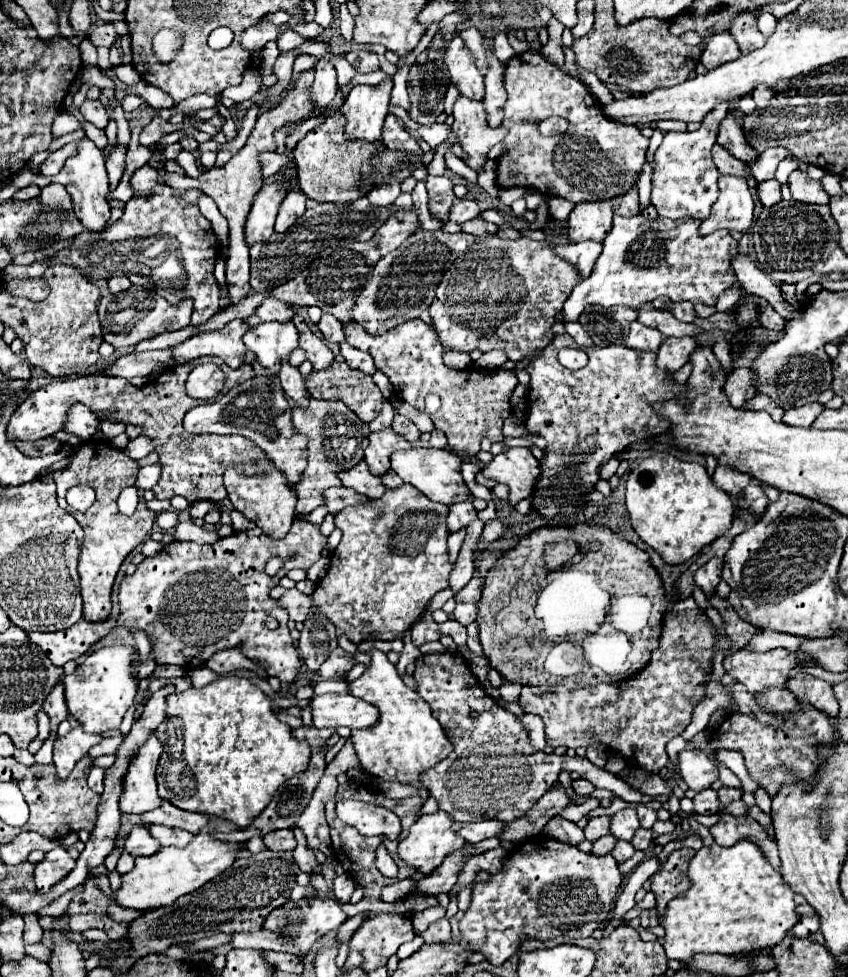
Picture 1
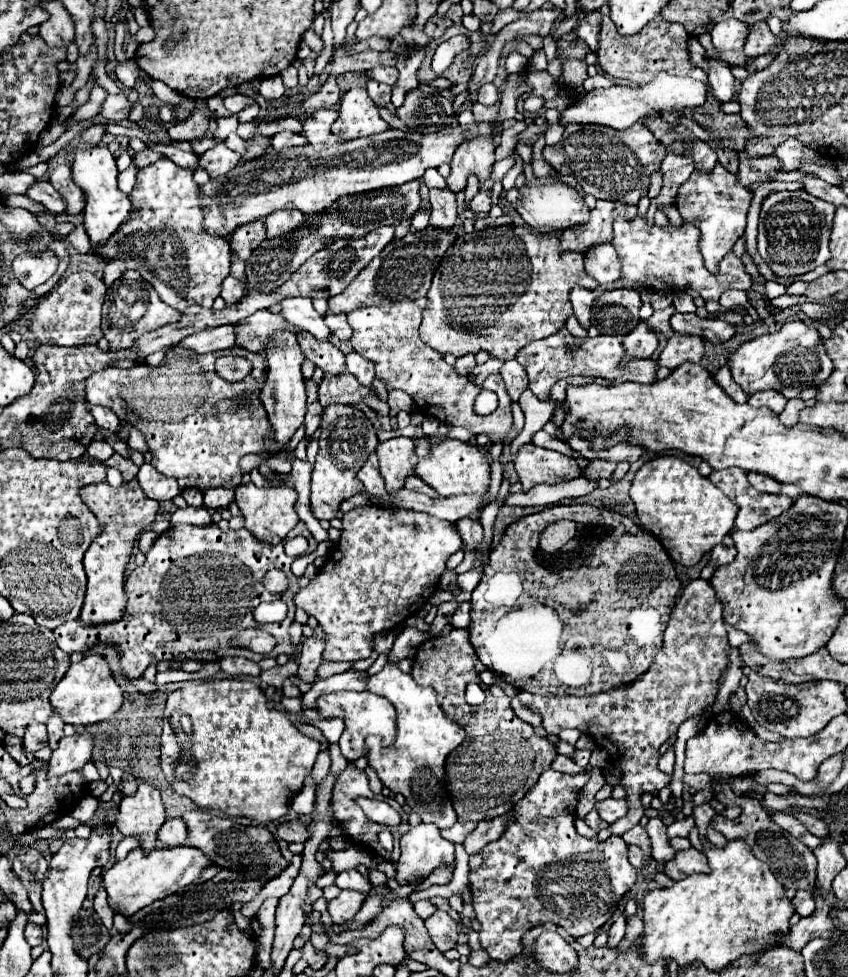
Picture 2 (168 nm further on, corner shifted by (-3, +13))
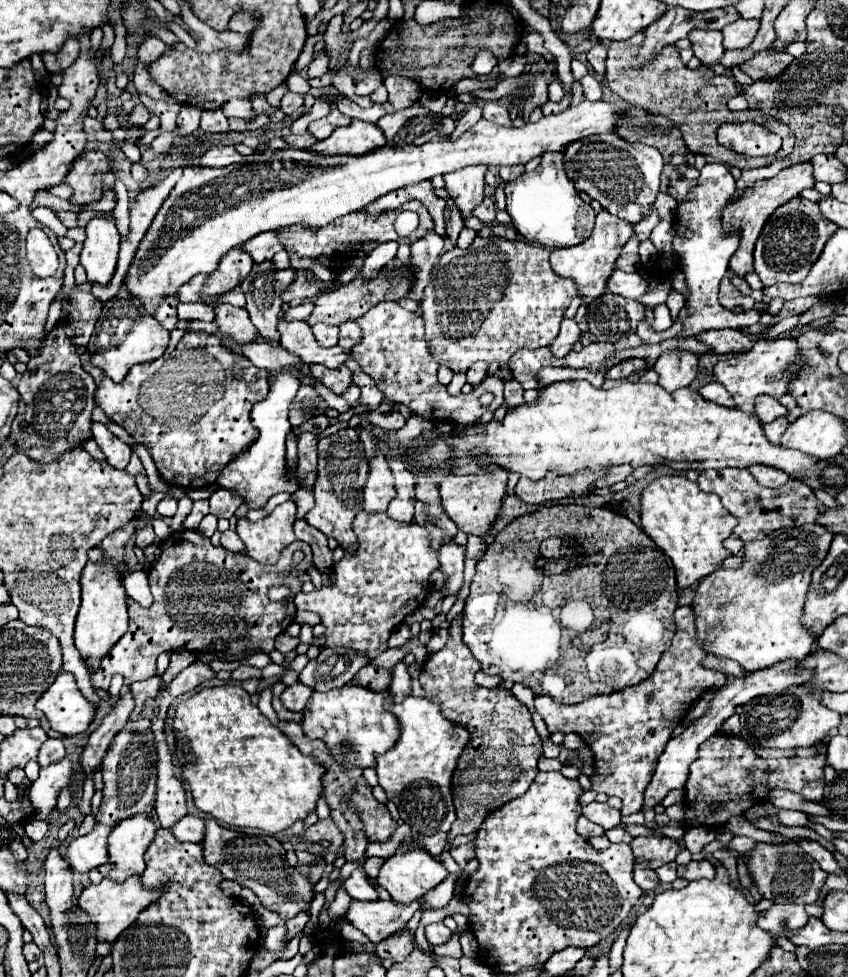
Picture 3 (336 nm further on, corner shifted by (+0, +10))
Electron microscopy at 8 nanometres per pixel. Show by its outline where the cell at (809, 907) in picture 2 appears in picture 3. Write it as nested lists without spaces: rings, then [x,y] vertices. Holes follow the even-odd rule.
[[[774,904],[758,918],[758,926],[774,936],[786,936],[788,932],[798,932],[806,926],[806,922],[808,914],[804,912],[804,906],[794,904]]]

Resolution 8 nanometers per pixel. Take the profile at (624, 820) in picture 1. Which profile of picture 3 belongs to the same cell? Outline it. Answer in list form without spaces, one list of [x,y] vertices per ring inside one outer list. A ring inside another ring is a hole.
[[[592,802],[588,806],[582,808],[582,814],[592,820],[594,824],[602,826],[604,830],[610,830],[614,826],[620,824],[620,810],[616,808],[610,808],[608,804],[598,804],[598,802]]]

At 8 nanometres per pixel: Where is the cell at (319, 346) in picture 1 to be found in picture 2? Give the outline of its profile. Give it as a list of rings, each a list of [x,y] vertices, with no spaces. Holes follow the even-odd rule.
[[[299,333],[297,335],[301,351],[305,359],[313,361],[319,369],[323,369],[329,375],[341,375],[347,371],[345,355],[329,341],[317,341],[311,333]]]

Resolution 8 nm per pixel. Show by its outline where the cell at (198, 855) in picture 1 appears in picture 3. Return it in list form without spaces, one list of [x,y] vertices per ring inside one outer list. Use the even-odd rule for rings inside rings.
[[[104,876],[100,884],[90,884],[88,888],[84,888],[82,896],[78,898],[78,906],[84,908],[90,914],[90,918],[98,924],[98,940],[114,942],[122,930],[126,930],[130,924],[134,924],[134,920],[138,918],[138,914],[144,908],[148,908],[154,900],[160,898],[160,894],[162,894],[162,886],[144,888],[142,876],[130,876],[122,884],[112,880],[110,876]]]

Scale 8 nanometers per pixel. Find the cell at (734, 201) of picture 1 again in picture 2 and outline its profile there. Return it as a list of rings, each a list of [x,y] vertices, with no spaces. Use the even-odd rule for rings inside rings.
[[[719,162],[710,173],[695,170],[679,187],[675,207],[679,209],[685,223],[699,229],[699,249],[703,255],[703,263],[711,273],[717,273],[719,261],[733,249],[735,241],[743,235],[749,205],[751,193],[745,187],[739,187],[737,177],[731,175]]]

